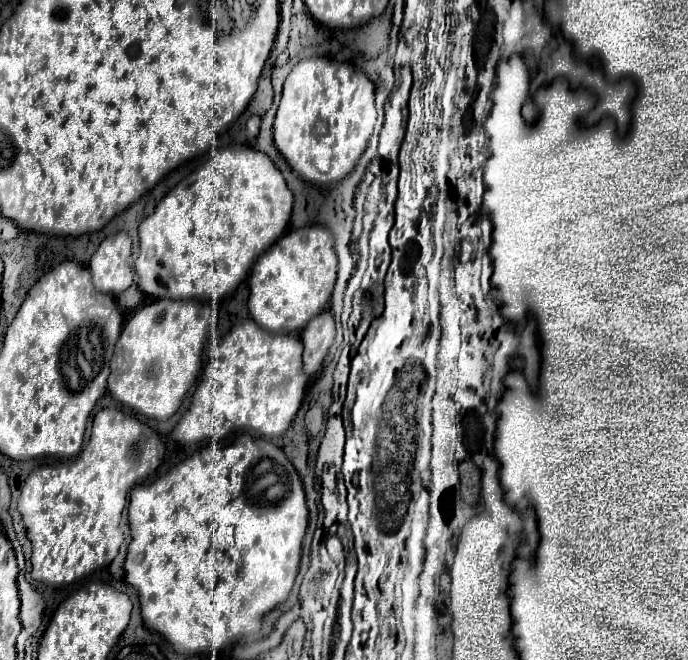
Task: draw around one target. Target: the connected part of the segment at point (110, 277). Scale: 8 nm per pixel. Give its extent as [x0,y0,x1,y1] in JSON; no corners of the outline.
[88,232,134,296]

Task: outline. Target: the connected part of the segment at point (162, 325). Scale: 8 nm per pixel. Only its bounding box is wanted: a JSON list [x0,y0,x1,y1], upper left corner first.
[108,300,212,420]

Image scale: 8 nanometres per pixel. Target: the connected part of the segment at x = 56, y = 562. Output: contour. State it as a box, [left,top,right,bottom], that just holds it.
[18,408,164,586]

